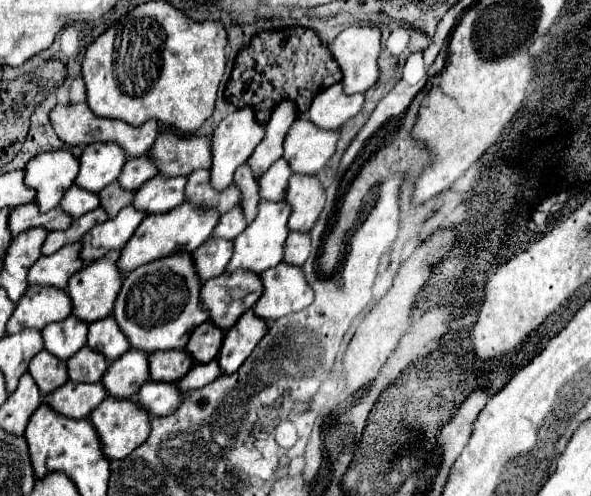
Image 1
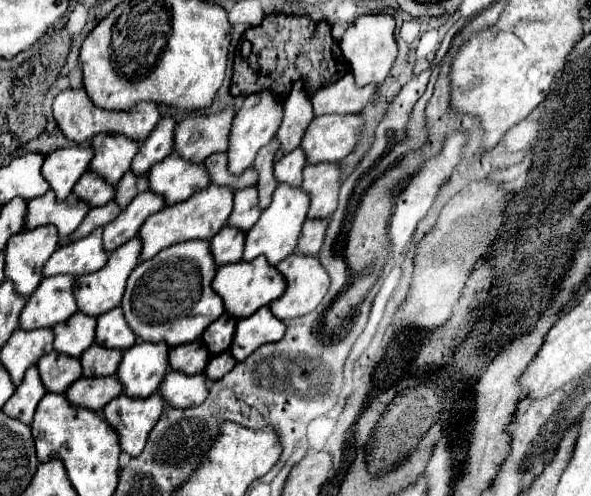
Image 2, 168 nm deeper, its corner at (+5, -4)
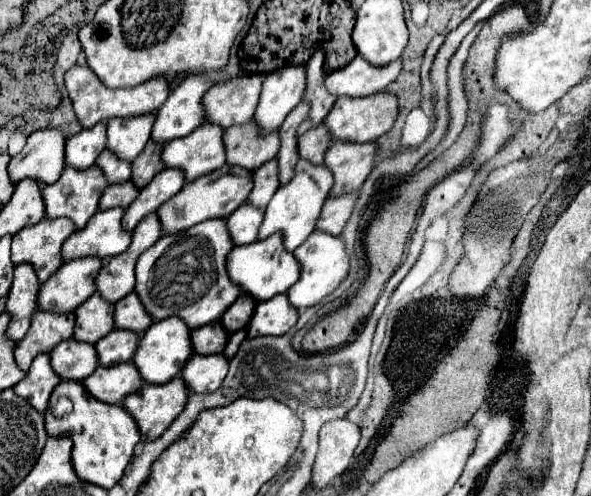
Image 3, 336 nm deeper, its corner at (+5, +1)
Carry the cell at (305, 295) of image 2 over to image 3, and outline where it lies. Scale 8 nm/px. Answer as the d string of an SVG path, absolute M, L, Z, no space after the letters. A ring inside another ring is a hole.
M316 230L302 246L298 246L298 250L294 250L294 256L302 264L300 280L288 290L288 298L290 298L292 306L296 306L296 308L320 304L326 296L330 296L342 284L342 280L348 276L348 270L350 270L350 256L346 252L344 240L340 236L332 236L328 232Z

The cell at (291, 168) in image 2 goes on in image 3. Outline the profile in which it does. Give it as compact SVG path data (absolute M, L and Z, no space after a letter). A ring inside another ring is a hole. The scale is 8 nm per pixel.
M324 124L314 126L306 134L302 134L300 140L298 140L300 156L310 160L310 162L314 162L314 164L322 164L324 162L324 154L328 150L330 142L332 142L330 130Z

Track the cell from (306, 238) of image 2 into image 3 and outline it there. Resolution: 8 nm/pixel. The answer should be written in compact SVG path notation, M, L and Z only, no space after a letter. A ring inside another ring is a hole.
M352 192L352 194L328 198L326 206L322 208L322 218L318 220L318 230L328 230L328 234L340 236L340 232L344 230L350 214L354 210L358 196L360 196L358 192Z

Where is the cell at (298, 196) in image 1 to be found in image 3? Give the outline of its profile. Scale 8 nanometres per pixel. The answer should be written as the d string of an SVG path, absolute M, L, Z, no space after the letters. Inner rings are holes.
M334 140L324 160L324 166L334 174L334 190L330 196L360 190L376 166L378 150L376 142L358 144L350 140Z

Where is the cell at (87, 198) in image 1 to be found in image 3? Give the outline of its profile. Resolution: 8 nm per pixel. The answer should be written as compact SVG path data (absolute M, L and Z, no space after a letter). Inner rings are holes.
M104 150L98 160L96 166L100 166L108 178L110 184L118 184L118 182L126 182L132 176L132 164L120 160L114 152Z

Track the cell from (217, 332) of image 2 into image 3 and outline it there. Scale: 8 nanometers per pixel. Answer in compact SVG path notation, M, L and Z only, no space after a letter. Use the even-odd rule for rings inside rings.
M240 294L238 300L224 312L222 316L222 324L226 326L228 332L236 332L236 330L242 330L248 326L252 314L254 314L254 308L256 308L256 300L250 296L250 294Z

